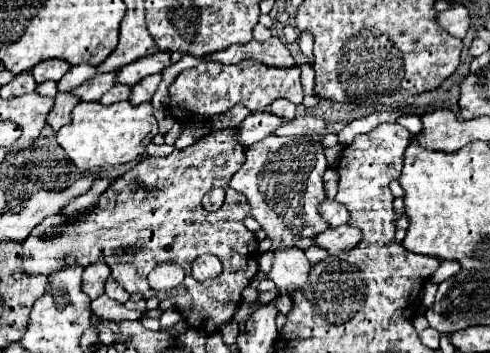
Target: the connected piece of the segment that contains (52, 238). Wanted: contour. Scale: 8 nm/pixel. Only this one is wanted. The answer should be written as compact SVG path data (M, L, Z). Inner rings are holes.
M237 129L213 131L191 147L173 151L167 157L145 157L139 165L113 181L101 195L101 203L83 221L65 225L63 215L47 217L21 245L23 273L47 275L67 263L87 267L103 261L111 267L115 281L121 283L127 293L143 293L145 299L171 299L193 329L207 335L219 331L233 319L233 313L241 305L241 291L259 271L257 239L243 223L249 215L249 203L245 195L229 187L231 177L245 161L245 149L235 141L235 131ZM213 187L227 191L225 203L217 213L209 213L201 207L203 195ZM203 253L219 257L223 271L219 277L201 283L193 279L191 263ZM163 261L175 261L185 269L185 287L171 293L157 293L149 287L149 271Z

